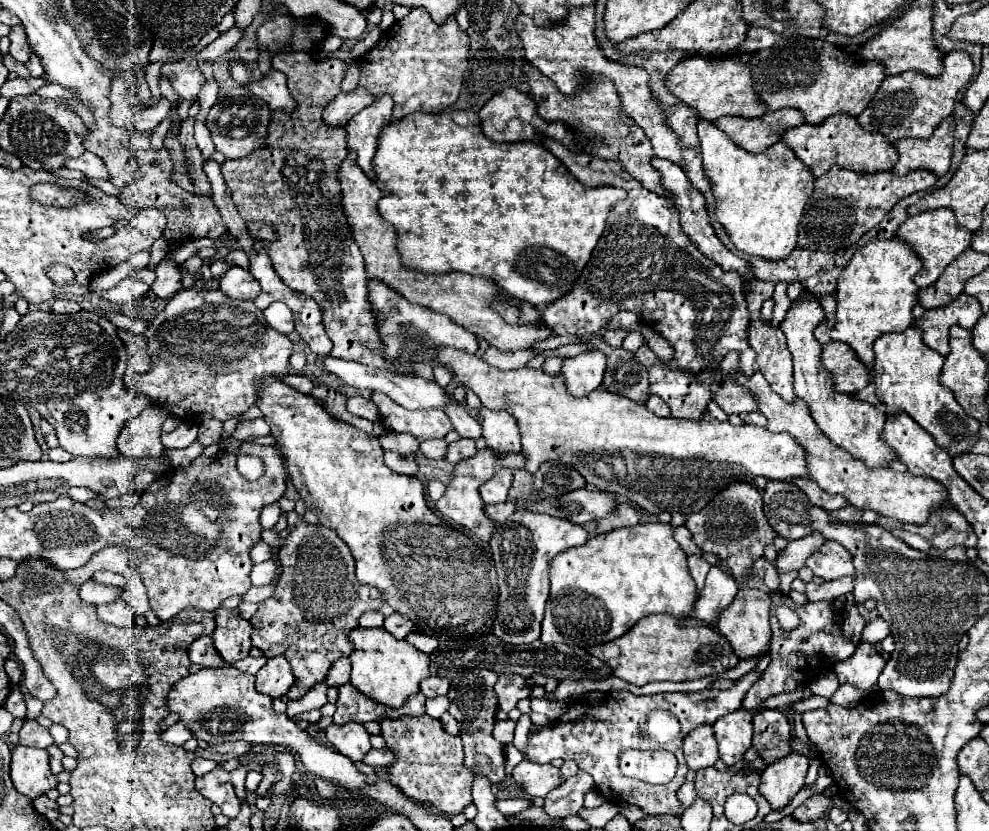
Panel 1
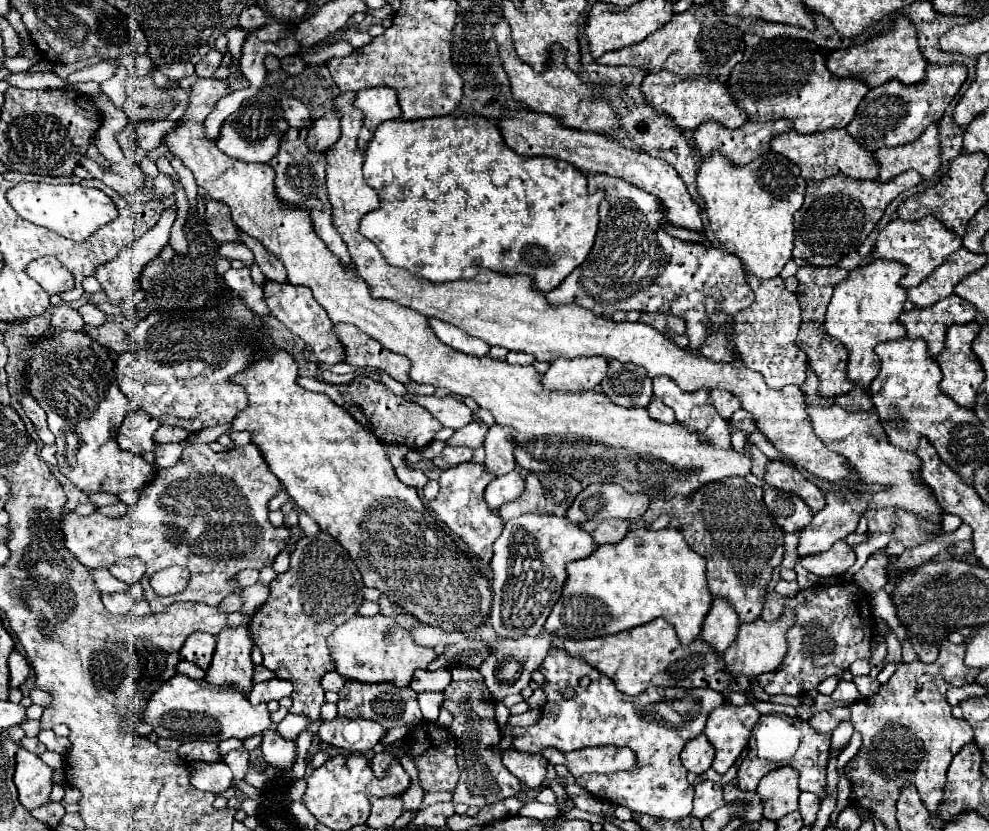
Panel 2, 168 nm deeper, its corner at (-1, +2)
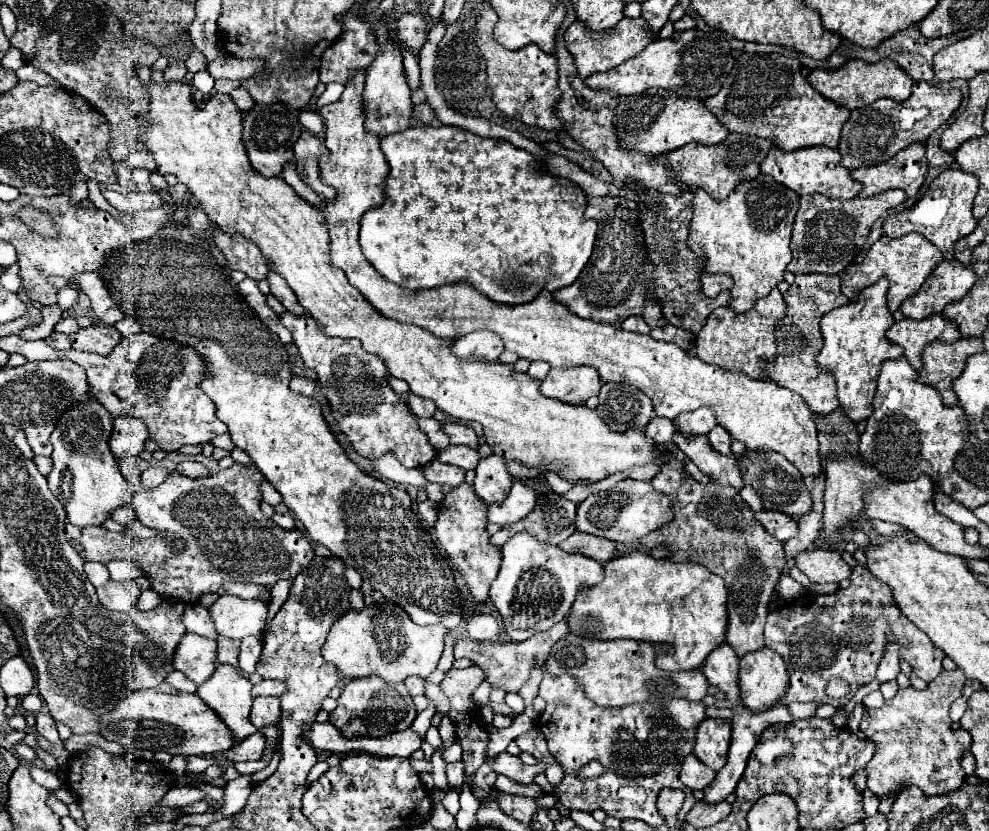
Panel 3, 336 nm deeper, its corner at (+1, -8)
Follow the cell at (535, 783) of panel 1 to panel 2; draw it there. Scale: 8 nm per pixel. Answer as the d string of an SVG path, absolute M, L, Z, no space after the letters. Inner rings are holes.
M509 749L503 753L503 765L529 789L539 789L541 781L547 775L545 763L539 763L539 755L531 753L519 753Z

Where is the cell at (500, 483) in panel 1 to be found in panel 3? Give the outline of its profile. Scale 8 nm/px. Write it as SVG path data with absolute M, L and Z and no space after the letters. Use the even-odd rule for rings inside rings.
M515 481L509 495L501 503L491 503L487 507L487 519L497 525L515 523L525 517L535 505L535 489L523 485L521 481Z

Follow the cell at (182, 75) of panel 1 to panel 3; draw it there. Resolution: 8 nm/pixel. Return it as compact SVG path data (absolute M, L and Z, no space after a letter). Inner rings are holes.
M177 61L177 63L171 63L163 75L165 75L165 81L183 81L185 79L185 73L187 73L187 67L183 61Z

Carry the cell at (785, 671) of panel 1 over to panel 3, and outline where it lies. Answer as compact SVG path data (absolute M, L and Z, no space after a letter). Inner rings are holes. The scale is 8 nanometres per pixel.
M857 565L847 589L839 589L831 595L805 593L803 597L769 611L765 623L765 645L783 655L789 673L789 687L781 697L783 705L793 701L813 701L843 707L853 699L859 683L871 683L871 679L875 679L887 643L885 631L893 633L893 639L901 647L901 659L911 663L917 677L931 681L943 671L943 651L937 649L937 645L933 645L931 639L899 611L899 607L889 599L889 593L891 589L883 581ZM831 677L841 677L849 683L849 693L845 697L831 699L825 695Z

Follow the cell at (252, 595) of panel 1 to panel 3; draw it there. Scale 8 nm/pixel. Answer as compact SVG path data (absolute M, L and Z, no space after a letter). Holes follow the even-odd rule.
M195 603L195 605L185 605L183 613L183 625L189 633L197 633L209 639L217 639L217 629L211 619L211 613L207 607Z

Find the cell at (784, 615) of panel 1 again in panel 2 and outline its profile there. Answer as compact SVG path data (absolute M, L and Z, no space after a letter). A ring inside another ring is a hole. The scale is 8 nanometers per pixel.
M786 608L778 620L779 624L766 621L755 621L755 623L747 623L739 627L739 635L735 639L735 643L727 649L727 655L723 655L725 661L725 671L729 671L731 677L737 675L745 675L747 679L757 679L763 673L775 671L787 651L787 641L785 641L785 633L794 625L795 614L792 609Z

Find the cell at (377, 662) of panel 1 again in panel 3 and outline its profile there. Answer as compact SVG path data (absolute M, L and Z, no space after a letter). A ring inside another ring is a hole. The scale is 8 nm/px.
M385 601L375 607L365 607L363 611L351 609L333 623L321 655L347 679L377 675L387 683L403 683L409 675L425 679L435 671L443 653L445 635L447 629L443 625L415 625L399 605Z

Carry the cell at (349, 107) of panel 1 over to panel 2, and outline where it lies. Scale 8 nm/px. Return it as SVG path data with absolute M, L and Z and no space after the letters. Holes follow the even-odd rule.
M327 111L325 117L317 119L313 127L307 133L307 143L313 151L327 151L337 139L339 139L339 121L337 121L337 111Z

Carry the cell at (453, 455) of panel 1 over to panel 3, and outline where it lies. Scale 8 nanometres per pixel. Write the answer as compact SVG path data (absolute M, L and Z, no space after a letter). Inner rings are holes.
M433 459L431 465L425 465L423 471L425 471L427 481L437 483L437 485L441 485L445 489L451 489L453 485L459 485L465 479L465 469L459 469L455 465L445 465L445 463L437 461L437 459Z

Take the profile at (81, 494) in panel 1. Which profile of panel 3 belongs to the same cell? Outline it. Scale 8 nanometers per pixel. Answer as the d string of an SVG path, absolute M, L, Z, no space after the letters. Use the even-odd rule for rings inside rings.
M121 507L121 509L111 511L111 519L117 523L123 523L123 525L129 525L135 519L135 513L131 507Z

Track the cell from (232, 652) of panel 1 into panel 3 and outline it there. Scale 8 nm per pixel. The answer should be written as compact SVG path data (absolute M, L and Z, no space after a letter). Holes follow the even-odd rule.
M219 663L215 673L197 689L197 695L223 719L223 723L229 725L237 743L257 731L257 727L251 725L251 721L249 721L249 711L251 711L251 701L253 701L251 687L253 685L249 683L249 679L245 679L237 667L227 665L227 663Z

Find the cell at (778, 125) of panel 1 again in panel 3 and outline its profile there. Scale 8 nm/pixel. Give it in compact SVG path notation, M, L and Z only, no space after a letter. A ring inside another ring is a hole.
M731 133L725 141L717 145L701 145L701 143L683 145L671 151L667 155L667 161L677 181L683 181L691 189L703 187L713 199L725 199L741 181L749 181L759 175L759 165L771 147L773 143L769 139Z

